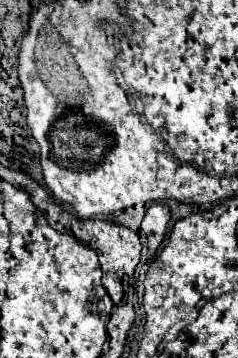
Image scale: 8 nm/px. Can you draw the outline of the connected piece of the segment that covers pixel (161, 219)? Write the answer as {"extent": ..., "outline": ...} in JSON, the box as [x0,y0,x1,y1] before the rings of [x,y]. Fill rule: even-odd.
{"extent":[141,205,171,253],"outline":[[[153,205],[153,207],[149,207],[141,227],[143,227],[143,233],[147,235],[147,245],[149,245],[151,253],[155,253],[159,249],[161,241],[165,239],[169,219],[171,219],[171,213],[169,213],[167,205]]]}

